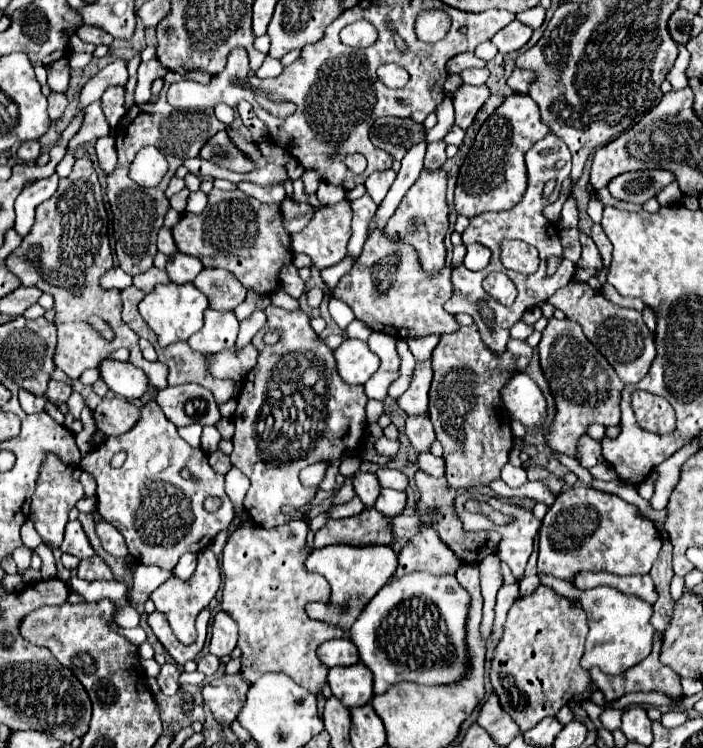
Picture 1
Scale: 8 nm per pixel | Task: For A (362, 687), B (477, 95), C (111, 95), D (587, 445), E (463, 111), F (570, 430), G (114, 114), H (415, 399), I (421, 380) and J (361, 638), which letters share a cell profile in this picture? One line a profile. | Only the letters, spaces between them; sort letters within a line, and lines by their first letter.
A
B E
C G
D
F
H I
J

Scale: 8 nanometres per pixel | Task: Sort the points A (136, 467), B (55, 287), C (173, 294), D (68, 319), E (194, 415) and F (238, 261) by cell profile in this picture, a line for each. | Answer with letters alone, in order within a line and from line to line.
A
B D
C
E
F

